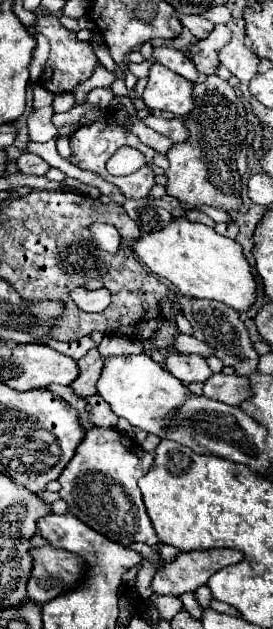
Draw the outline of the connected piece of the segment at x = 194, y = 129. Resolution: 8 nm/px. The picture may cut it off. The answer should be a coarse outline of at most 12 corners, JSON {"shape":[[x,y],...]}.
{"shape":[[219,76],[195,84],[191,136],[167,154],[183,210],[243,208],[245,106]]}

